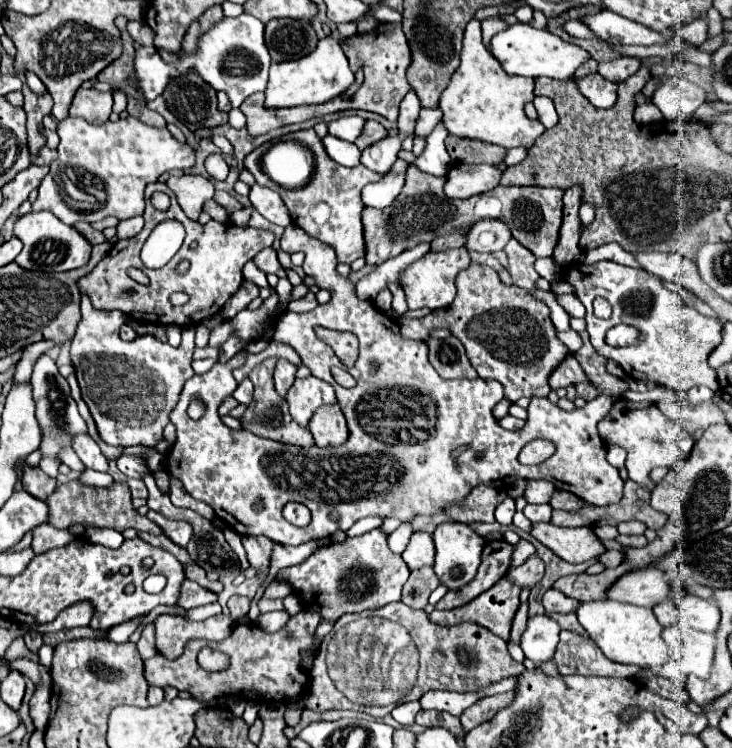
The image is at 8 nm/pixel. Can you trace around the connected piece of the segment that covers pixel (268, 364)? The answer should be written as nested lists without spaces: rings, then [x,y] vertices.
[[[266,358],[264,362],[260,362],[252,372],[250,372],[250,380],[254,384],[254,400],[252,404],[248,404],[246,412],[242,414],[240,422],[242,422],[242,428],[256,434],[256,436],[262,436],[262,438],[270,438],[270,440],[276,440],[276,442],[282,442],[282,444],[294,444],[294,446],[312,446],[314,444],[314,438],[312,434],[304,428],[304,426],[298,426],[298,422],[294,422],[294,418],[290,416],[288,412],[288,402],[276,392],[274,388],[274,380],[272,380],[272,372],[274,372],[274,366],[276,366],[278,358]]]

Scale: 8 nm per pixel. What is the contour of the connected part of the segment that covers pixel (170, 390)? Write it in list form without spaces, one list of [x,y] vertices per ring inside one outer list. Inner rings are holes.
[[[82,292],[82,322],[78,324],[76,336],[72,338],[70,346],[70,358],[76,370],[76,380],[82,392],[82,400],[88,404],[90,414],[96,422],[100,438],[110,446],[154,446],[162,440],[164,426],[170,422],[170,410],[178,404],[178,396],[182,392],[182,386],[188,378],[194,376],[192,370],[192,354],[195,350],[195,327],[188,326],[182,331],[180,348],[172,348],[170,344],[164,344],[156,340],[154,336],[138,336],[132,342],[124,342],[118,336],[118,328],[125,323],[127,316],[118,311],[96,310],[90,302],[90,298]]]

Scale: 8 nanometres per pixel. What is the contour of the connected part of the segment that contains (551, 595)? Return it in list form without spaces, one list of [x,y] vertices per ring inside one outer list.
[[[550,588],[544,596],[542,596],[542,604],[544,604],[544,608],[546,608],[546,614],[554,614],[554,612],[562,612],[562,614],[566,614],[566,612],[576,612],[576,608],[578,608],[578,600],[574,600],[574,598],[568,598],[568,596],[564,596],[564,594],[560,594],[558,590],[554,590],[554,588]]]

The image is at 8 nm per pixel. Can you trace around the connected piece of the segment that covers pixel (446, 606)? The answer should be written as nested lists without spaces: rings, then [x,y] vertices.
[[[504,540],[486,542],[482,550],[482,562],[478,574],[472,578],[472,582],[462,586],[462,590],[448,590],[446,596],[436,604],[436,610],[452,610],[464,606],[482,592],[486,592],[488,588],[492,588],[508,572],[512,550],[514,546],[506,544]]]

